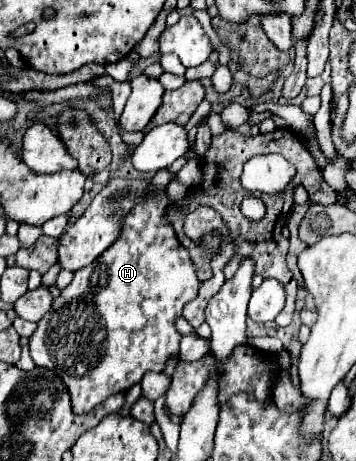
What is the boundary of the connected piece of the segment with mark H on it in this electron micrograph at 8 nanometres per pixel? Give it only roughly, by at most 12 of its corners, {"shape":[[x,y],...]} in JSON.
{"shape":[[166,183],[30,337],[74,413],[178,353],[198,293]]}

